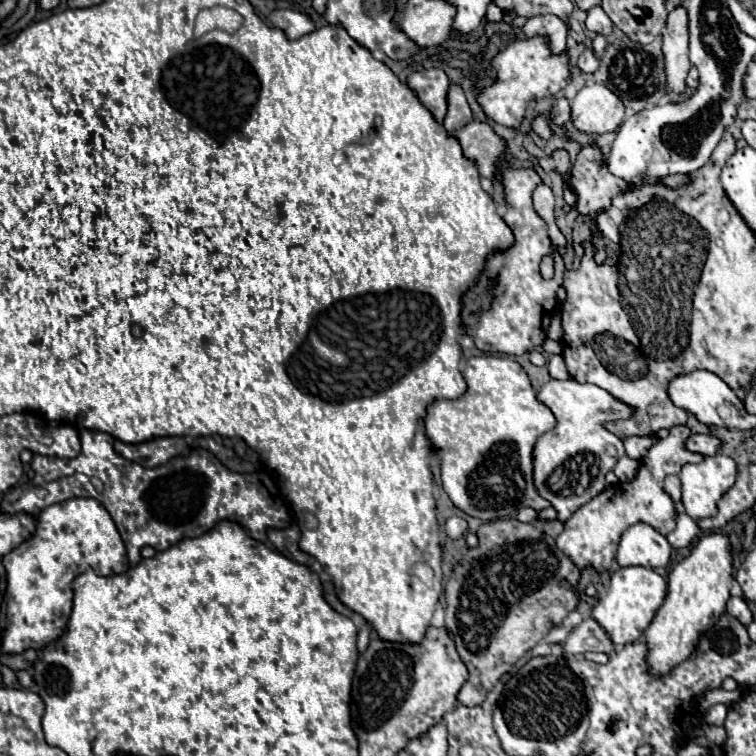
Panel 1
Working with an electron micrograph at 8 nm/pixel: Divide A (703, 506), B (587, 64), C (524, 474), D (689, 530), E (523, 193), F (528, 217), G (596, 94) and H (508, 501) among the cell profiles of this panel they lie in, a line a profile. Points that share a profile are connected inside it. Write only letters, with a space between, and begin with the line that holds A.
A
B
C H
D
E F
G

